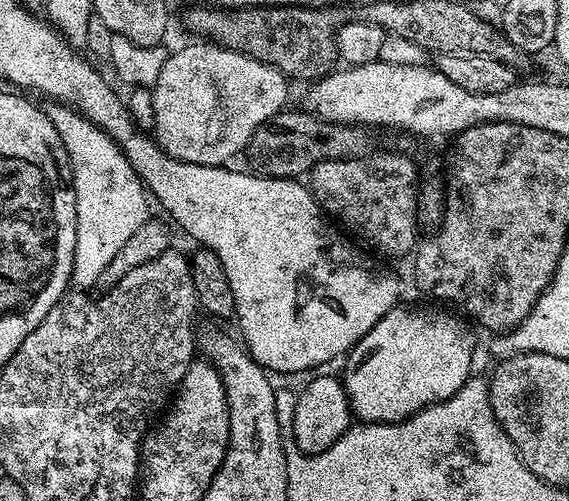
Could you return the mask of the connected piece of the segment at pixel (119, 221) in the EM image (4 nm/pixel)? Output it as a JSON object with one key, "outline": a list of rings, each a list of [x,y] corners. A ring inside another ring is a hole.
{"outline":[[[110,137],[99,138],[95,144],[85,144],[85,152],[70,154],[69,164],[73,167],[77,203],[72,283],[78,289],[89,290],[98,283],[104,267],[123,248],[127,238],[149,219],[151,200],[131,162],[127,162],[120,146]]]}

